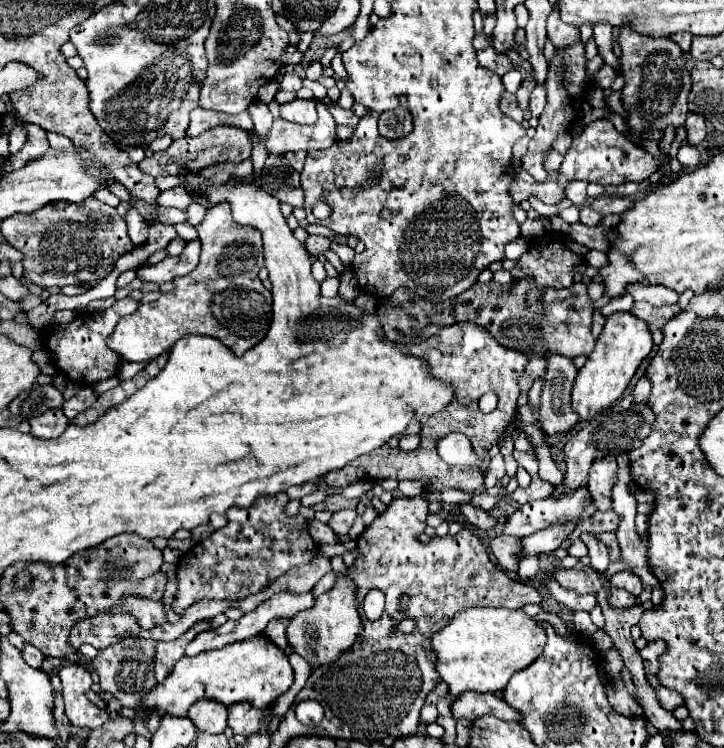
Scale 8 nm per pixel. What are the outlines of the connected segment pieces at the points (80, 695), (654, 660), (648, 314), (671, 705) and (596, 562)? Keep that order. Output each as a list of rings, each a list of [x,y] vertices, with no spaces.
[[[68,663],[58,671],[58,677],[62,681],[62,697],[66,703],[66,717],[70,723],[78,729],[98,729],[102,727],[110,717],[106,711],[92,705],[86,697],[86,691],[92,685],[90,673],[76,665]]]
[[[650,641],[644,649],[640,649],[640,655],[644,659],[644,665],[646,665],[646,671],[650,675],[656,675],[658,673],[658,667],[660,667],[660,657],[666,653],[666,645],[664,641]]]
[[[634,303],[630,313],[636,315],[638,319],[642,319],[648,325],[648,329],[652,333],[652,343],[654,343],[654,347],[658,347],[660,341],[662,341],[664,323],[668,323],[676,313],[680,313],[680,307],[678,305],[654,307],[654,305],[648,305],[648,303]]]
[[[656,687],[656,695],[658,695],[660,705],[664,705],[664,709],[668,709],[670,713],[672,713],[676,707],[684,705],[684,699],[680,697],[680,693],[676,693],[676,691],[672,691],[672,689]]]
[[[582,533],[580,539],[586,543],[588,547],[588,555],[590,555],[590,567],[596,571],[606,571],[608,569],[608,547],[604,547],[604,543],[596,541],[594,535],[586,535]]]

